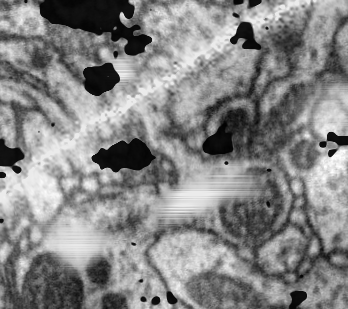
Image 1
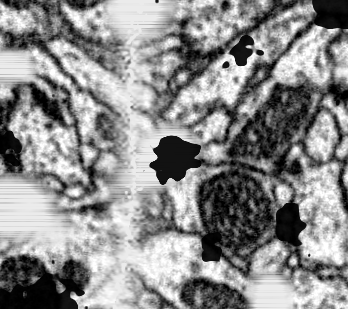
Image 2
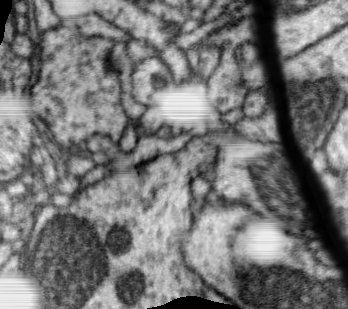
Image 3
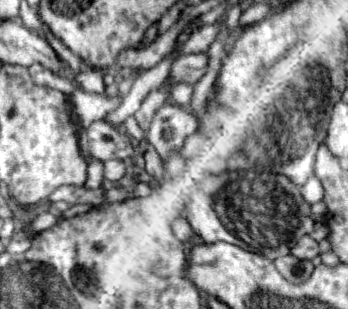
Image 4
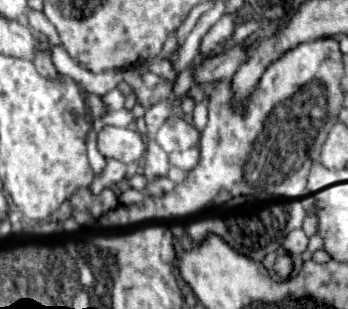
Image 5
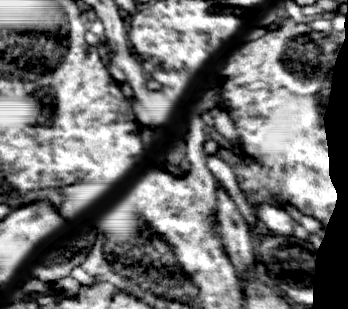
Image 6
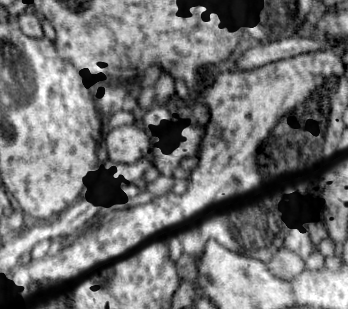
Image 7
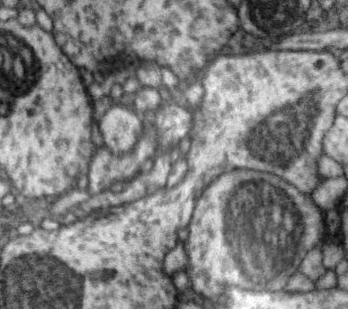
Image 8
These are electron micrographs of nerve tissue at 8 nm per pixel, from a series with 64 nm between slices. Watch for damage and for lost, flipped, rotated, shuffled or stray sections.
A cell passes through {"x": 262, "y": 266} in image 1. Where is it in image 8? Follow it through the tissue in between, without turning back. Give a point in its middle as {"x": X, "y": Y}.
{"x": 312, "y": 266}

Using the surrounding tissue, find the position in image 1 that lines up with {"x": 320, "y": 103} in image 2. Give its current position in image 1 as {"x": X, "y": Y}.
{"x": 333, "y": 92}

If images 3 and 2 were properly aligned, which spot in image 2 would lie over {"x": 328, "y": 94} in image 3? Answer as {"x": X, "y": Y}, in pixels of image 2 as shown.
{"x": 308, "y": 98}

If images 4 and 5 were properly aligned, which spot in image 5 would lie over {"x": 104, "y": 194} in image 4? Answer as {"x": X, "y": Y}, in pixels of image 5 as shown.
{"x": 107, "y": 199}

